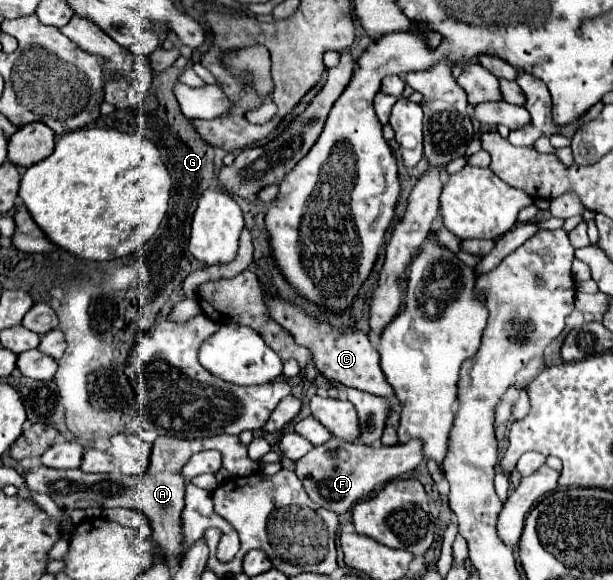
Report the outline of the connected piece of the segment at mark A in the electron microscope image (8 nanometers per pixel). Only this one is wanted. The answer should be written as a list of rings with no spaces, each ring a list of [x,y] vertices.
[[[223,434],[223,436],[209,436],[209,438],[195,438],[183,440],[175,436],[159,436],[153,442],[151,464],[143,478],[139,476],[125,476],[121,472],[111,474],[85,474],[81,470],[53,470],[47,466],[33,468],[25,474],[25,482],[31,490],[43,492],[51,496],[51,500],[63,510],[75,508],[135,508],[141,510],[151,524],[153,542],[159,544],[159,554],[167,564],[181,564],[183,560],[183,496],[185,496],[185,480],[181,476],[183,464],[189,460],[191,454],[201,450],[220,450],[223,454],[223,467],[232,476],[247,476],[259,470],[259,464],[247,455],[247,447],[241,443],[237,436]]]

